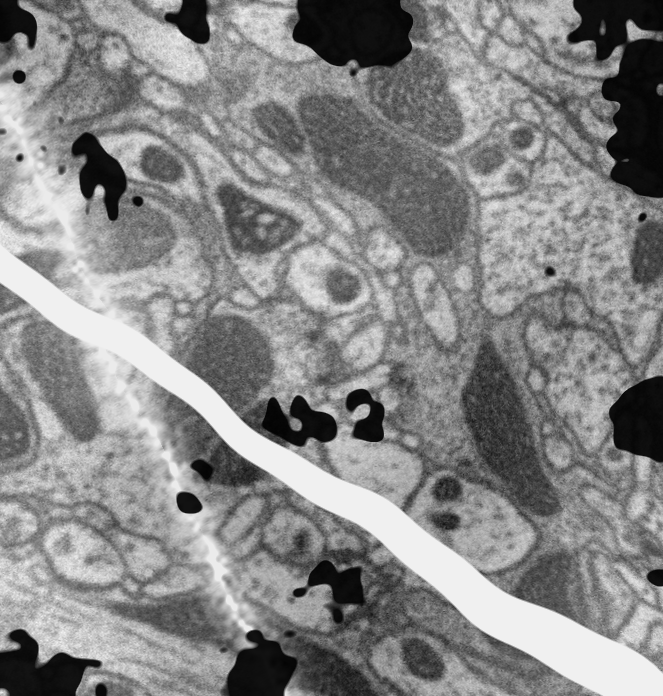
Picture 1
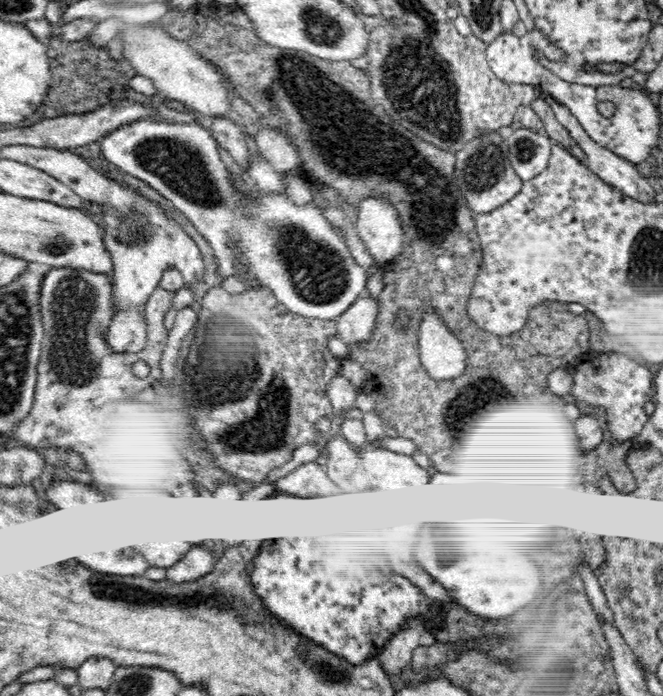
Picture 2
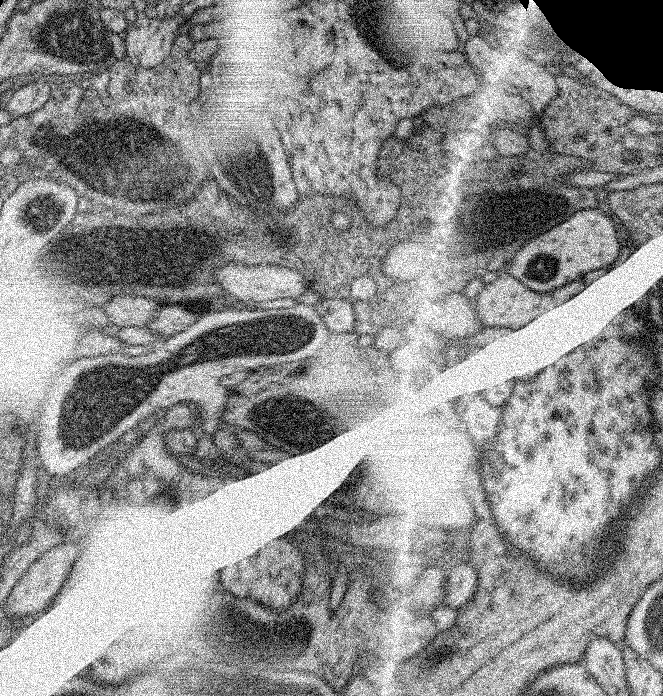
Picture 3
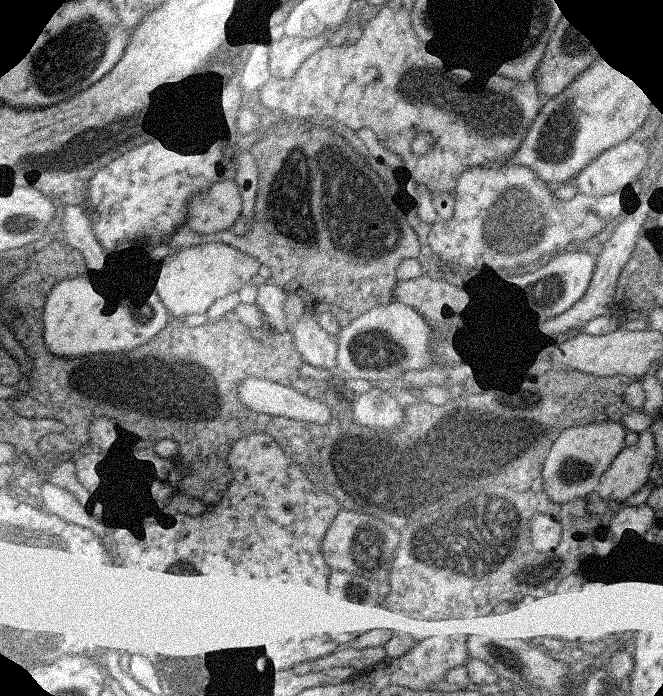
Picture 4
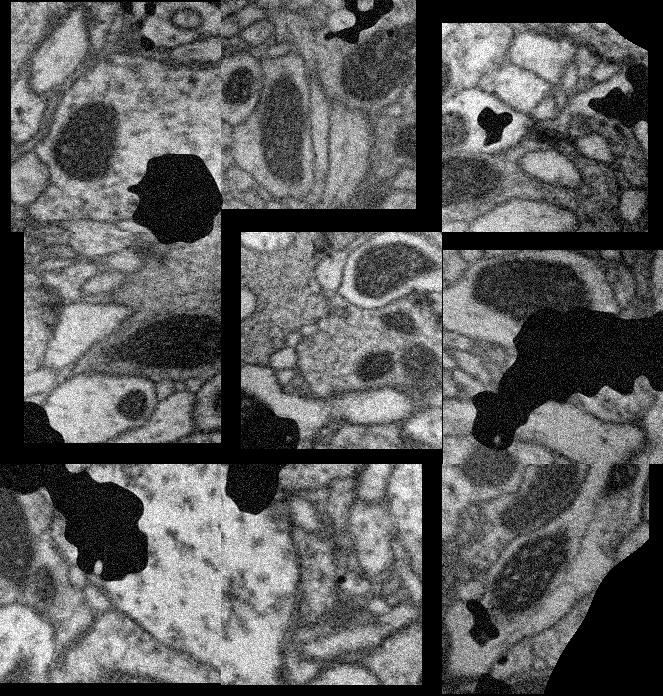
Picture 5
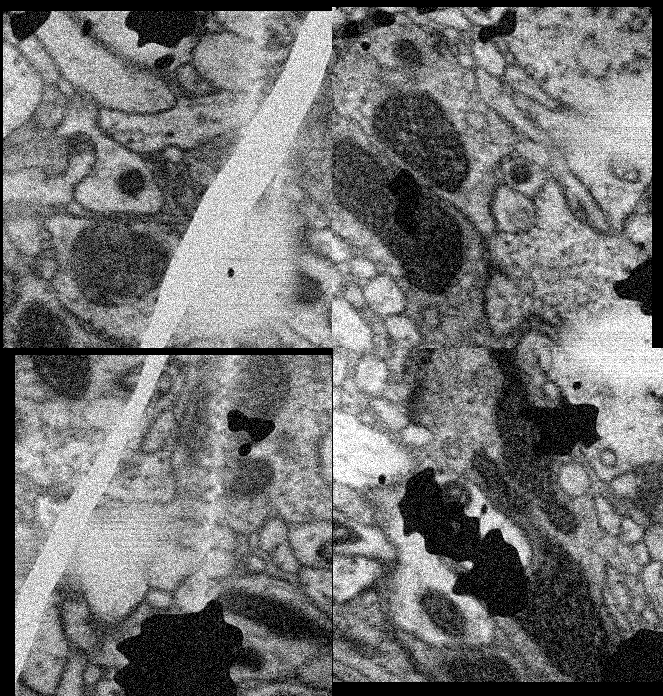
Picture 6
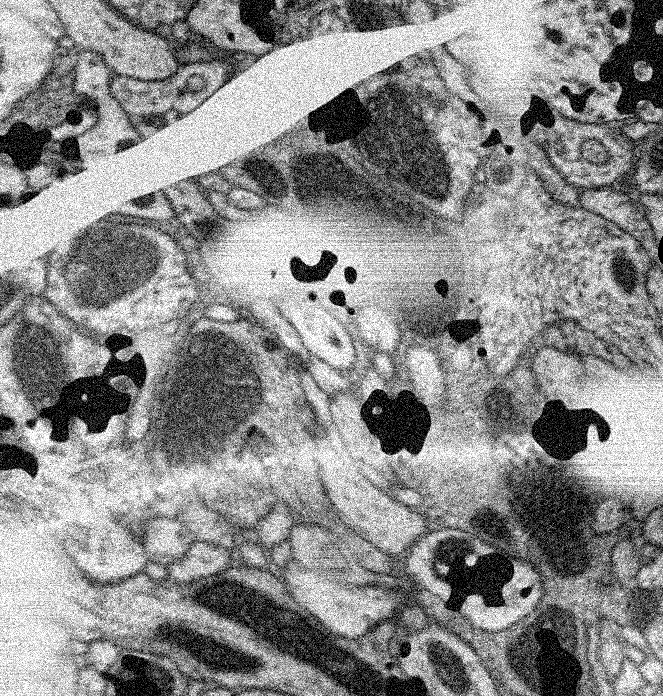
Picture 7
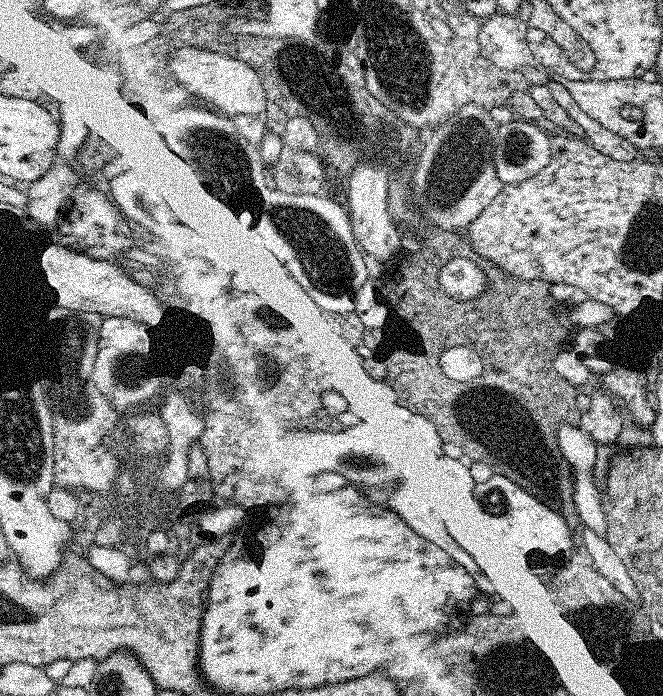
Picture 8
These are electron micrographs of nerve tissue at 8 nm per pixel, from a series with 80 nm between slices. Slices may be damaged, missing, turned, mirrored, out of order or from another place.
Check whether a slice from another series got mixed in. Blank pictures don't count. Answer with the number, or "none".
none

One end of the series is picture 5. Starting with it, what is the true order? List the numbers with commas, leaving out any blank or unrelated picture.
5, 8, 3, 2, 4, 1, 7, 6

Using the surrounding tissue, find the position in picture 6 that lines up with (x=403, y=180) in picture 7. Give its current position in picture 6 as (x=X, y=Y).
(x=414, y=160)

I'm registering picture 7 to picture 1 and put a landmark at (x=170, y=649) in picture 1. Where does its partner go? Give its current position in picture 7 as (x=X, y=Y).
(x=200, y=626)

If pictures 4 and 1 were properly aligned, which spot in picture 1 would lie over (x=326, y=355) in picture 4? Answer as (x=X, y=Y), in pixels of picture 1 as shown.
(x=372, y=315)

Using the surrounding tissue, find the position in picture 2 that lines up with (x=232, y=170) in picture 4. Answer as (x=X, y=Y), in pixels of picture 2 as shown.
(x=274, y=494)

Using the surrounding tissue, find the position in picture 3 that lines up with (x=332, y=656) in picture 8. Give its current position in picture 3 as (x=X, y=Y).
(x=639, y=476)

